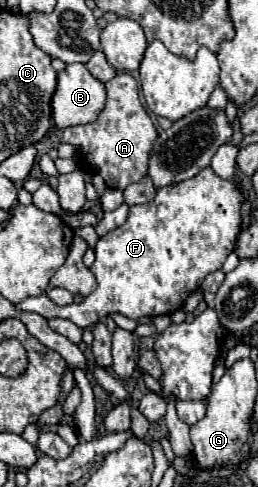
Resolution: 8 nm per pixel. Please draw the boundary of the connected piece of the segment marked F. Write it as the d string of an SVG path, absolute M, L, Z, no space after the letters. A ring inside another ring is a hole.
M210 167L202 169L192 179L162 187L152 203L132 205L126 223L98 239L94 247L96 261L90 267L92 273L96 275L98 287L88 297L84 297L80 305L72 303L66 307L58 307L46 295L38 295L38 297L28 297L26 301L20 301L16 309L38 313L44 319L54 319L54 317L68 319L82 329L96 325L100 317L106 317L112 313L120 313L128 319L138 319L144 315L148 317L172 315L174 311L182 309L182 303L192 291L200 287L200 281L208 273L220 269L228 253L234 251L236 239L240 235L240 223L242 223L240 203L242 203L242 193L230 181L224 181L216 173L212 173Z

